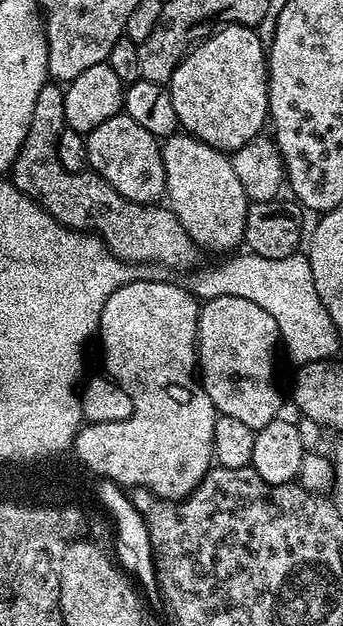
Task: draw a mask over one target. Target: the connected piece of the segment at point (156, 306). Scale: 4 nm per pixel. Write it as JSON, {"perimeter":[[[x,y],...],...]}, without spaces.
{"perimeter":[[[128,280],[105,300],[97,335],[103,345],[104,371],[133,400],[133,412],[123,422],[84,425],[75,436],[73,447],[100,479],[111,479],[123,488],[141,486],[159,500],[178,500],[192,494],[212,469],[217,411],[197,377],[199,307],[189,291],[171,282]]]}

